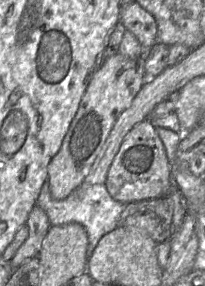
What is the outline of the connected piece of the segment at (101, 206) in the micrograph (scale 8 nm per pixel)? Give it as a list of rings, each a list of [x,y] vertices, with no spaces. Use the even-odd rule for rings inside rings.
[[[48,179],[42,185],[36,205],[45,211],[51,226],[61,226],[75,222],[85,228],[88,236],[88,259],[99,240],[119,226],[121,213],[126,206],[126,204],[116,201],[111,197],[105,184],[89,185],[85,182],[82,182],[67,198],[54,200],[50,194]]]

